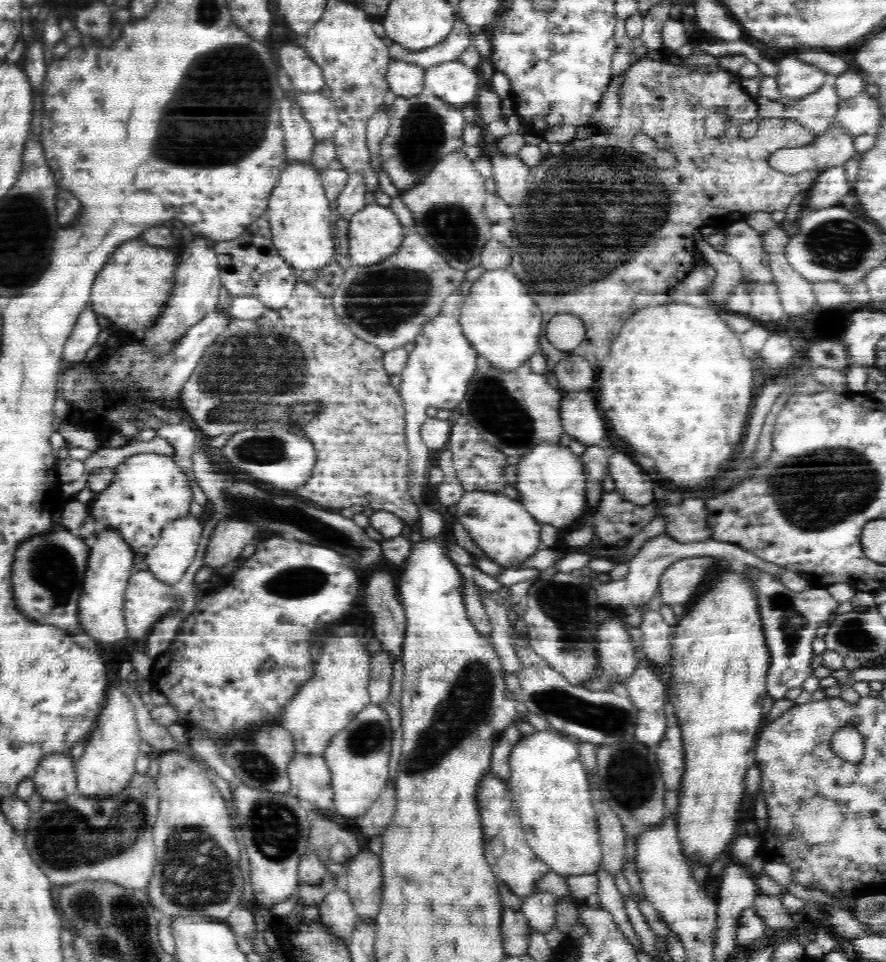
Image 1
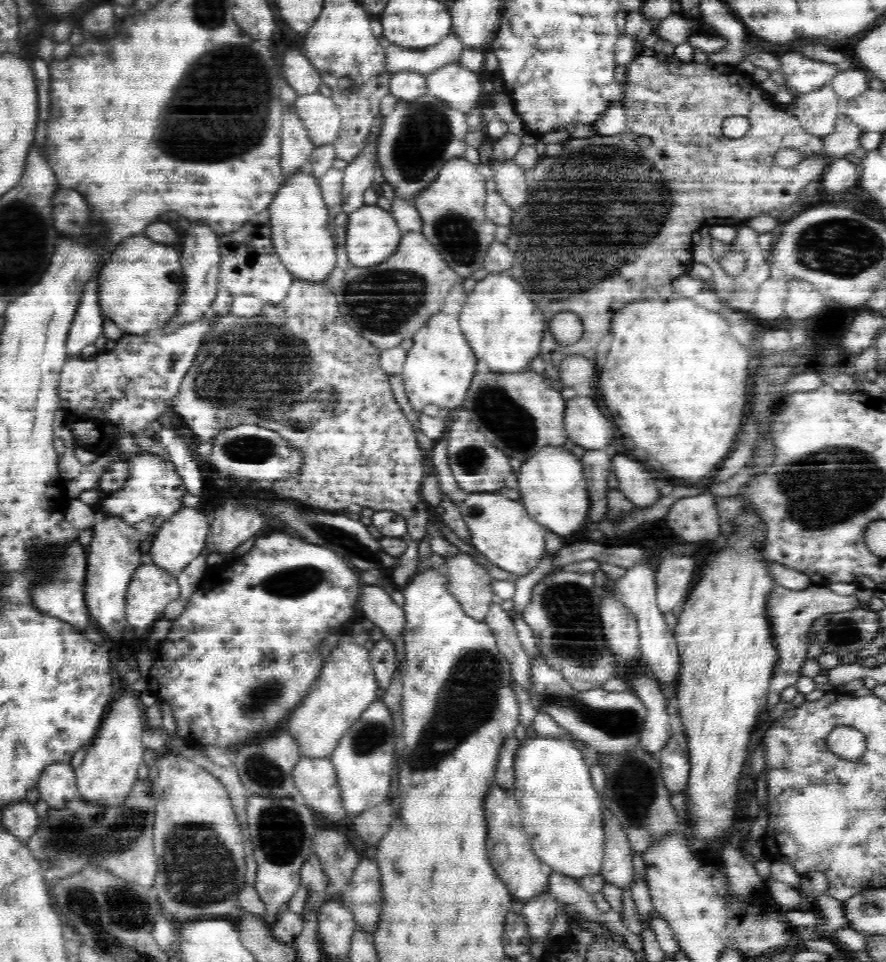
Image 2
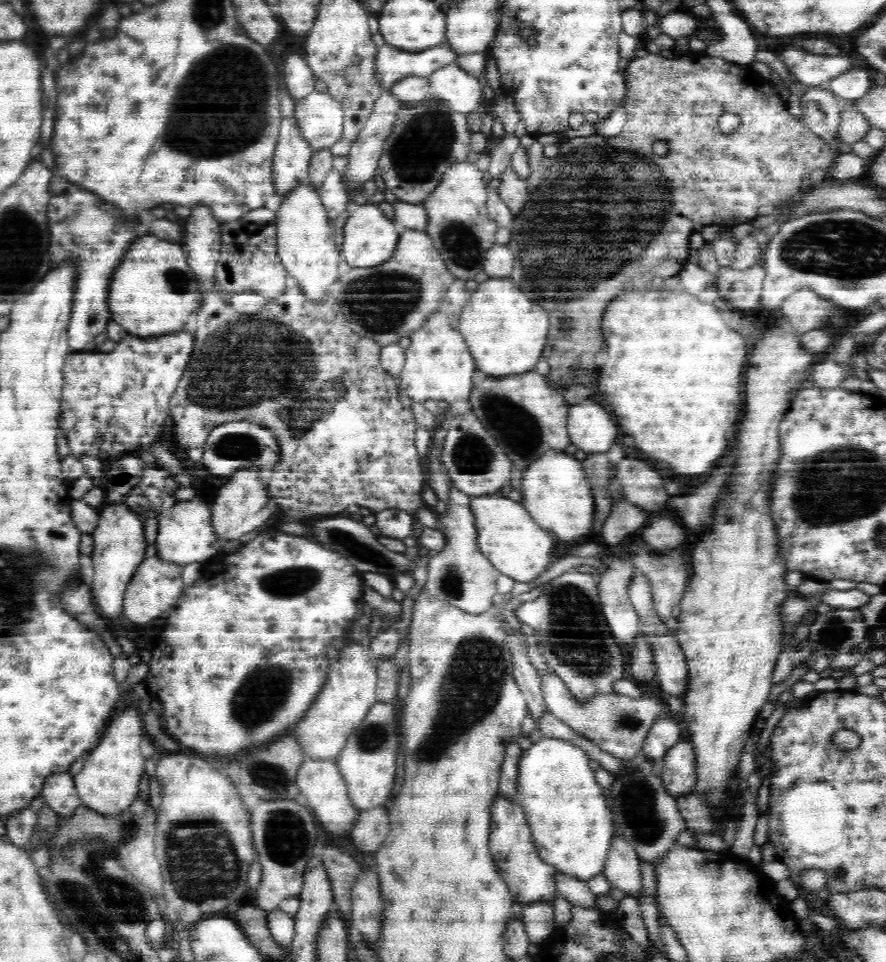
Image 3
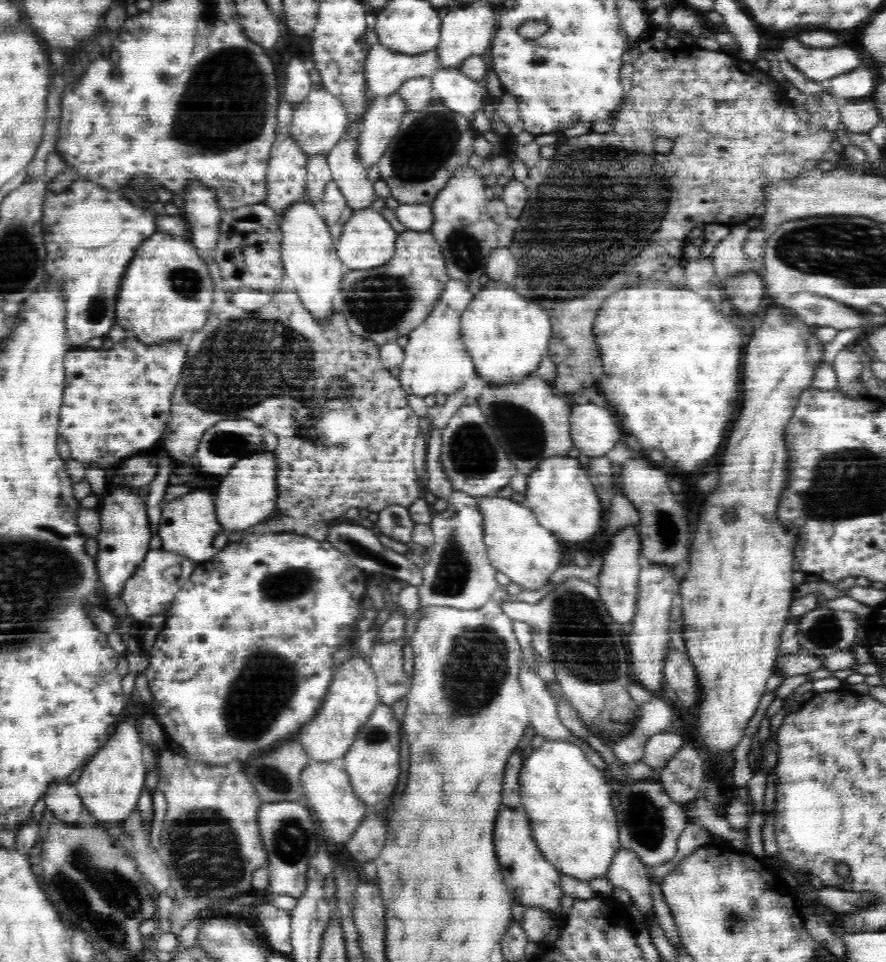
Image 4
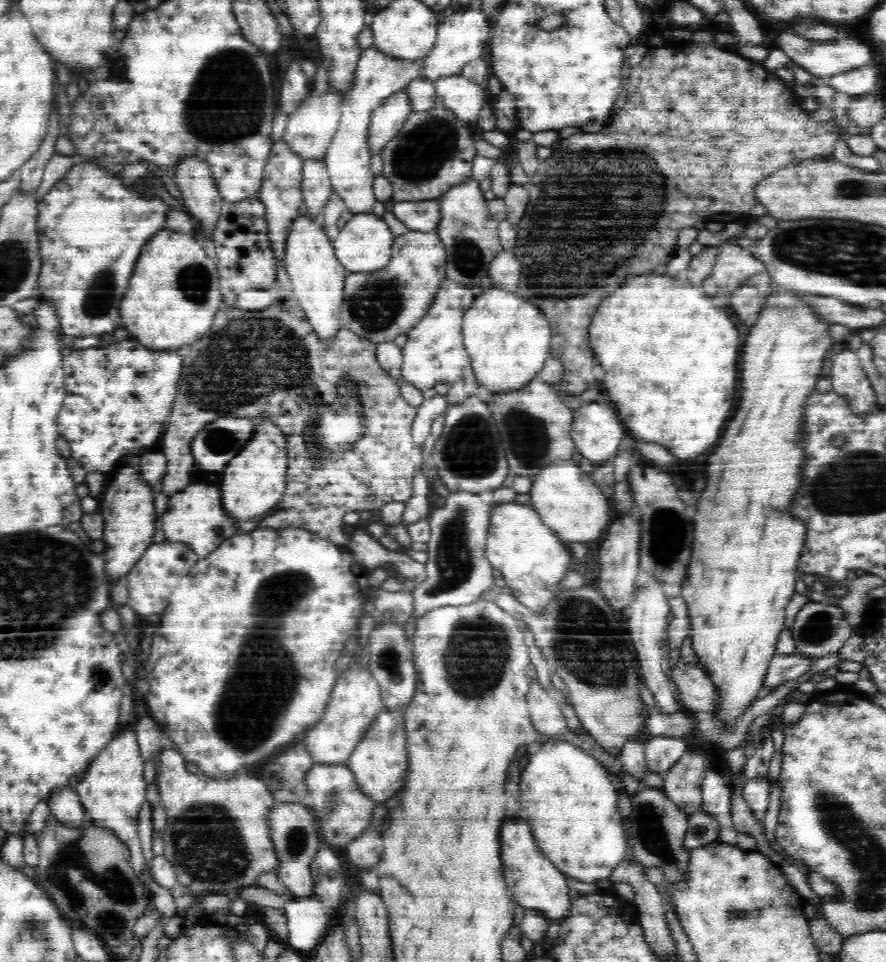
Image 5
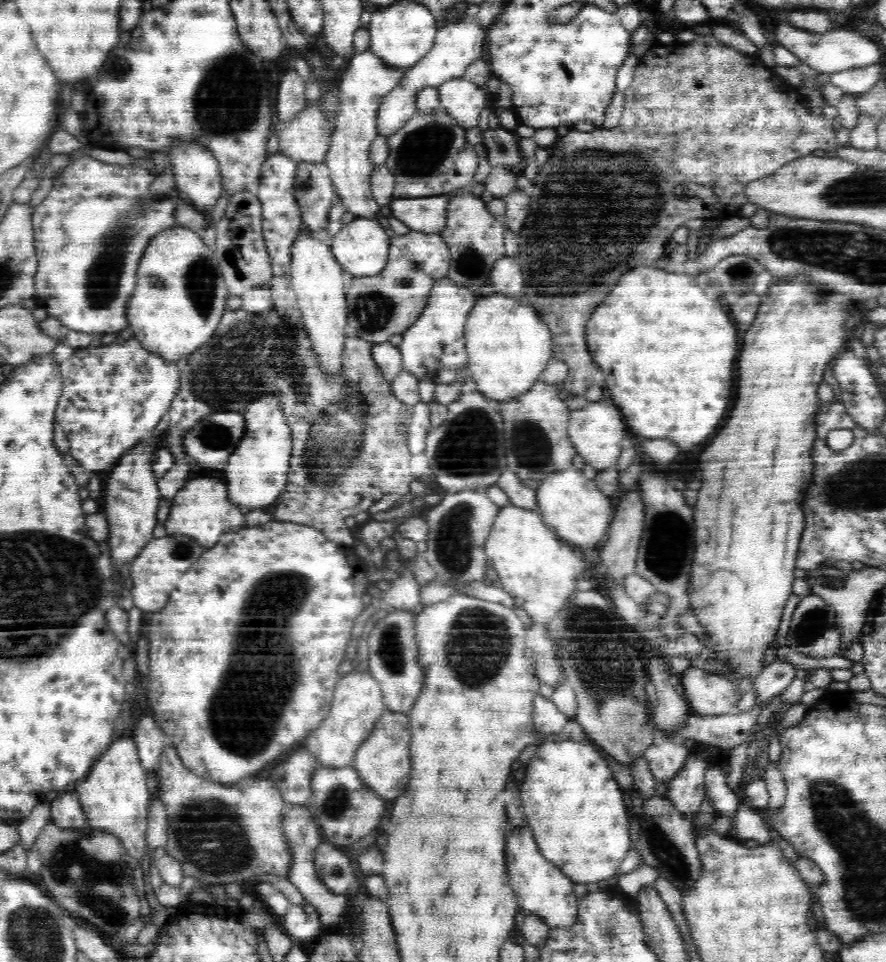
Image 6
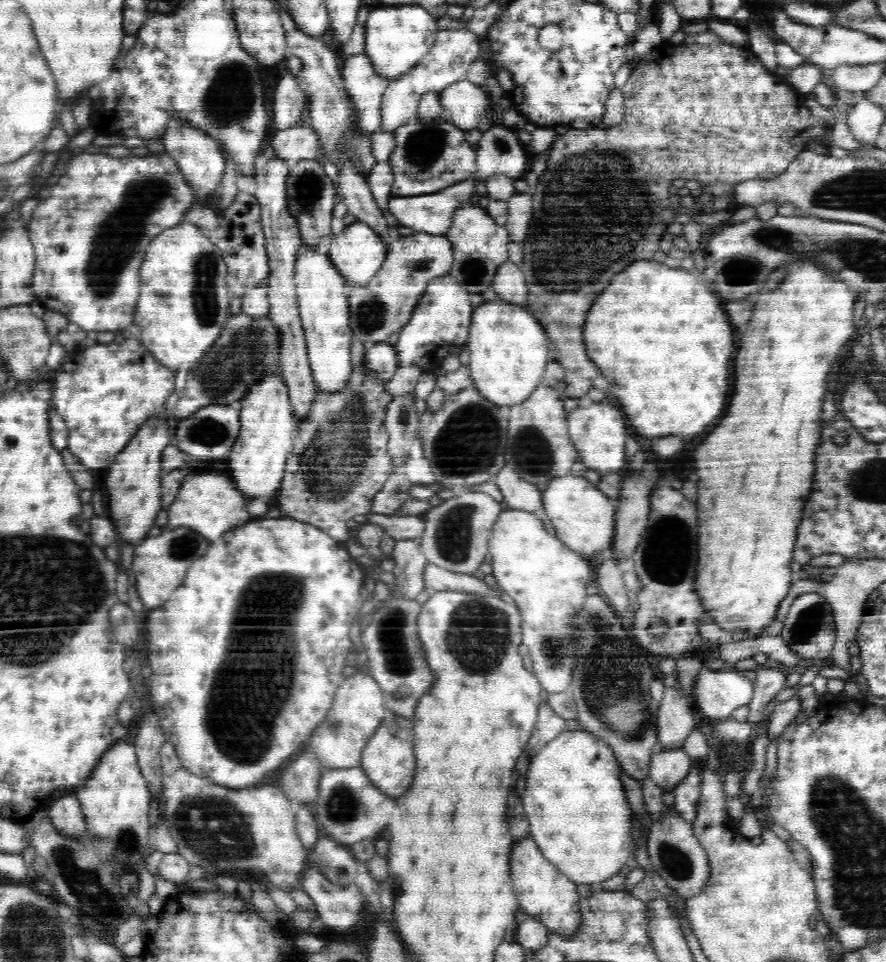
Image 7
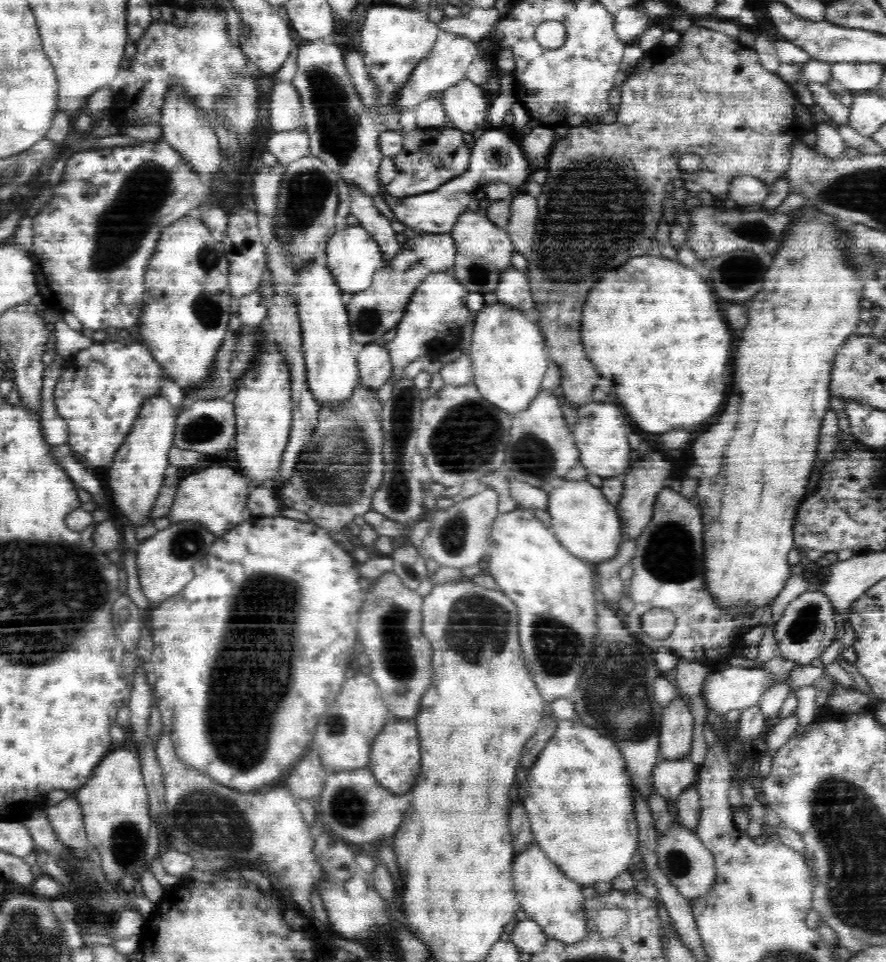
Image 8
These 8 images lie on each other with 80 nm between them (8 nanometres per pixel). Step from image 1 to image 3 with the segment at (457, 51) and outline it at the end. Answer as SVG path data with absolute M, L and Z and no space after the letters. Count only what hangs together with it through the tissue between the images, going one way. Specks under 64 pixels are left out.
M445 42L426 51L402 51L388 44L378 46L377 49L374 71L378 75L380 87L386 92L390 92L397 80L407 76L428 77L443 66L455 64L458 59Z

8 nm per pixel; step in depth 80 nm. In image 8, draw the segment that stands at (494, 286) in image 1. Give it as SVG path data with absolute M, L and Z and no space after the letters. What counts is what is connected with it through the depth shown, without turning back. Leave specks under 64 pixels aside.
M500 302L484 304L474 317L470 354L473 384L492 405L515 415L525 411L541 391L541 382L549 367L544 353L541 327L532 315Z

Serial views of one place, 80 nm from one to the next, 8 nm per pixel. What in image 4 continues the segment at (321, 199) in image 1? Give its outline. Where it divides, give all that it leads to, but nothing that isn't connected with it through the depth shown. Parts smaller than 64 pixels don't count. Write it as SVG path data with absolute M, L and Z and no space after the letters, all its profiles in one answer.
M306 196L290 205L284 214L279 217L279 227L282 233L281 263L287 286L296 291L302 305L316 317L316 322L326 323L335 310L332 300L340 292L342 277L350 269L340 261L328 225L318 215L316 205L308 202Z

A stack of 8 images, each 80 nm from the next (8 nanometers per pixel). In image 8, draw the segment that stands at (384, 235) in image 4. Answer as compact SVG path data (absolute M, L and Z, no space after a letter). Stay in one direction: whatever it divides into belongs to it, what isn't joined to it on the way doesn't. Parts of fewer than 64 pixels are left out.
M362 225L349 226L344 230L336 231L330 237L326 249L323 261L332 273L332 278L336 279L336 286L340 287L342 292L356 294L365 291L371 285L376 271L385 264L378 243Z

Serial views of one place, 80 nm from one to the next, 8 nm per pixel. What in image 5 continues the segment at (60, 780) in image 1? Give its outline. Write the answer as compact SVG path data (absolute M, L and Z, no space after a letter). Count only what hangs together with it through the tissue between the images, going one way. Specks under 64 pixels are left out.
M70 786L60 787L46 799L51 815L65 827L78 828L87 825L79 794Z

